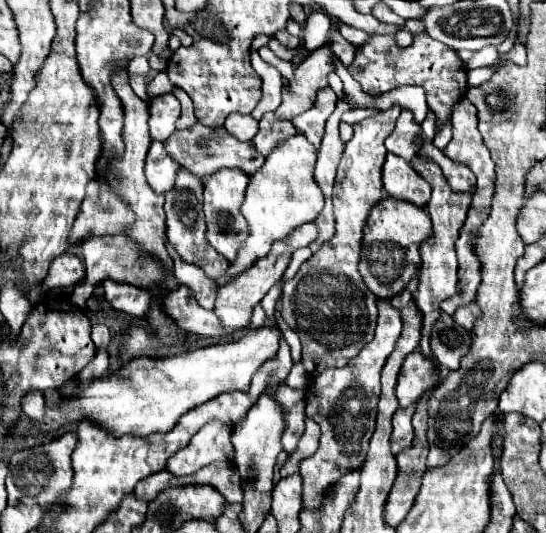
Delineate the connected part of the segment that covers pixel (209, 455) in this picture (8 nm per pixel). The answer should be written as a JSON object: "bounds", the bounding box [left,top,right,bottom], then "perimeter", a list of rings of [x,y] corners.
{"bounds":[165,420,233,476],"perimeter":[[[209,420],[185,448],[181,448],[175,456],[171,456],[171,460],[167,460],[165,468],[175,476],[185,476],[201,470],[209,462],[231,460],[233,444],[229,438],[231,428],[219,424],[219,420]]]}

